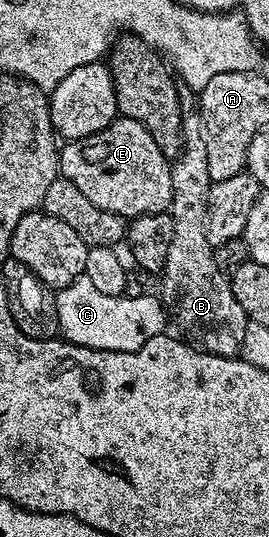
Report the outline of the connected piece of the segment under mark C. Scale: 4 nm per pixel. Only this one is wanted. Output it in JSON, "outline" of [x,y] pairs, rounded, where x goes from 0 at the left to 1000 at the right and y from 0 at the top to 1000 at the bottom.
{"outline":[[[316,508],[297,512],[294,520],[271,523],[253,534],[216,536],[204,574],[219,600],[219,624],[253,639],[283,639],[331,650],[375,650],[379,654],[506,654],[524,650],[524,642],[539,642],[539,635],[610,622],[613,574],[606,559],[587,547],[502,549],[491,557],[480,551],[483,547],[472,546],[454,549],[372,546]]]}

